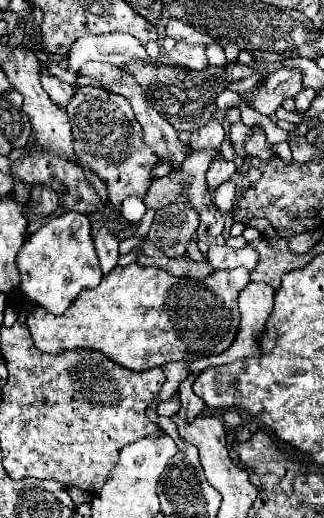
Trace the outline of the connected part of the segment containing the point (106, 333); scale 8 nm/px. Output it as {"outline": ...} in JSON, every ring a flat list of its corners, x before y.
{"outline":[[133,263,127,267,115,267,113,273,105,275,95,289,85,289,63,315,51,315,43,307,33,307,27,317,27,327,37,349,43,353,57,355,57,351,77,347,95,349,131,371,147,371,171,361,195,361,201,357,219,355,229,349,229,345,235,341,241,319,237,297,249,281,249,271,245,267,213,271,199,281,189,277,173,277,165,269,139,267]]}

